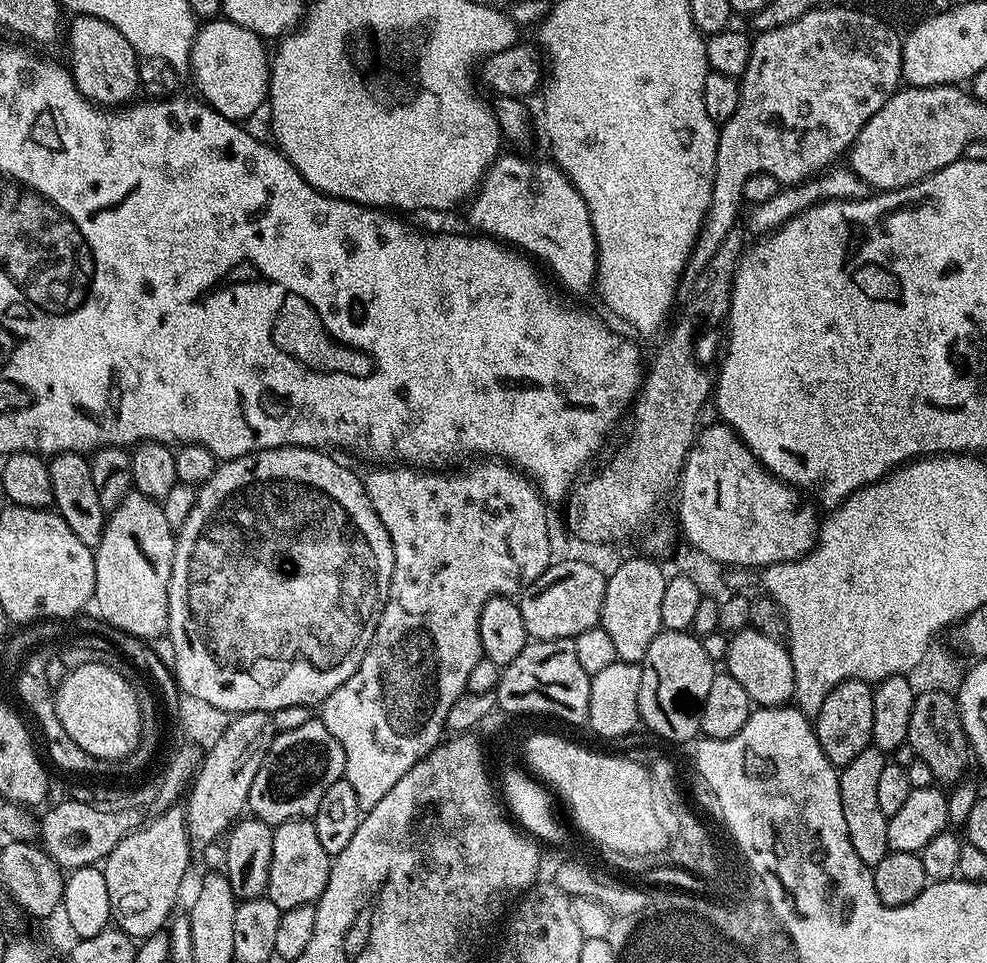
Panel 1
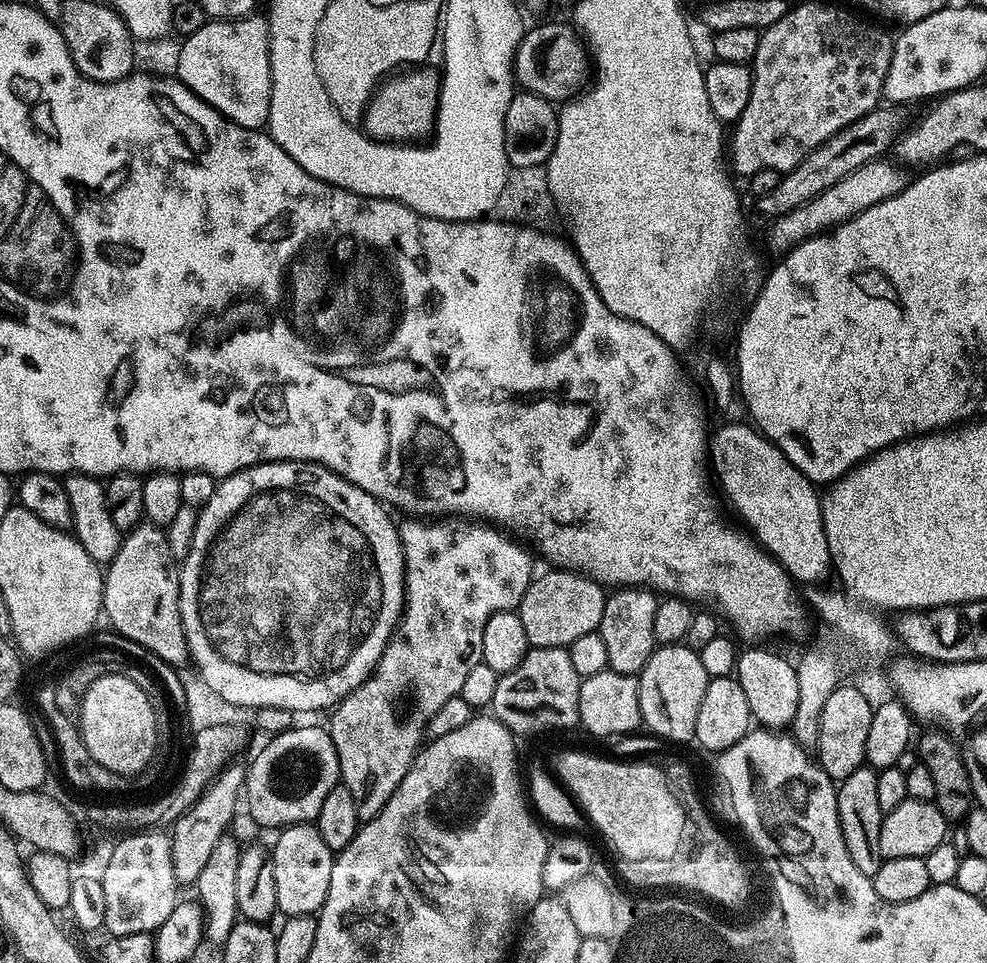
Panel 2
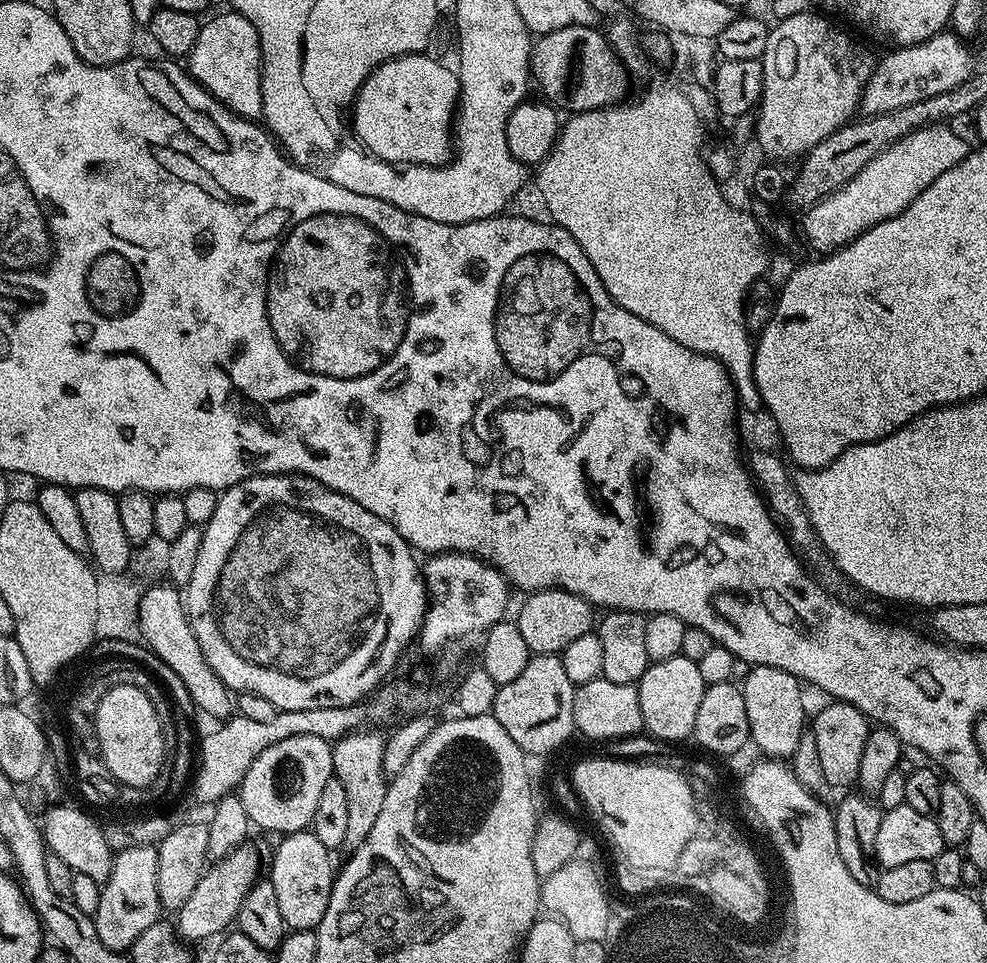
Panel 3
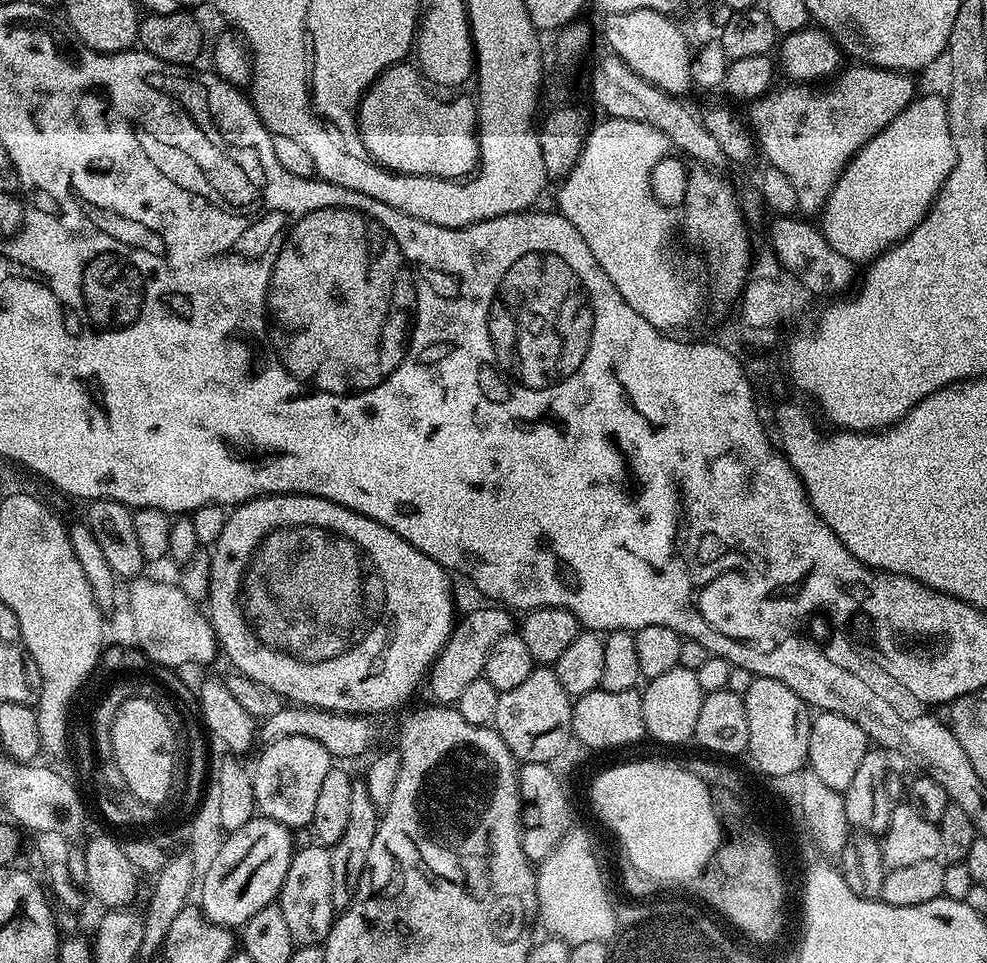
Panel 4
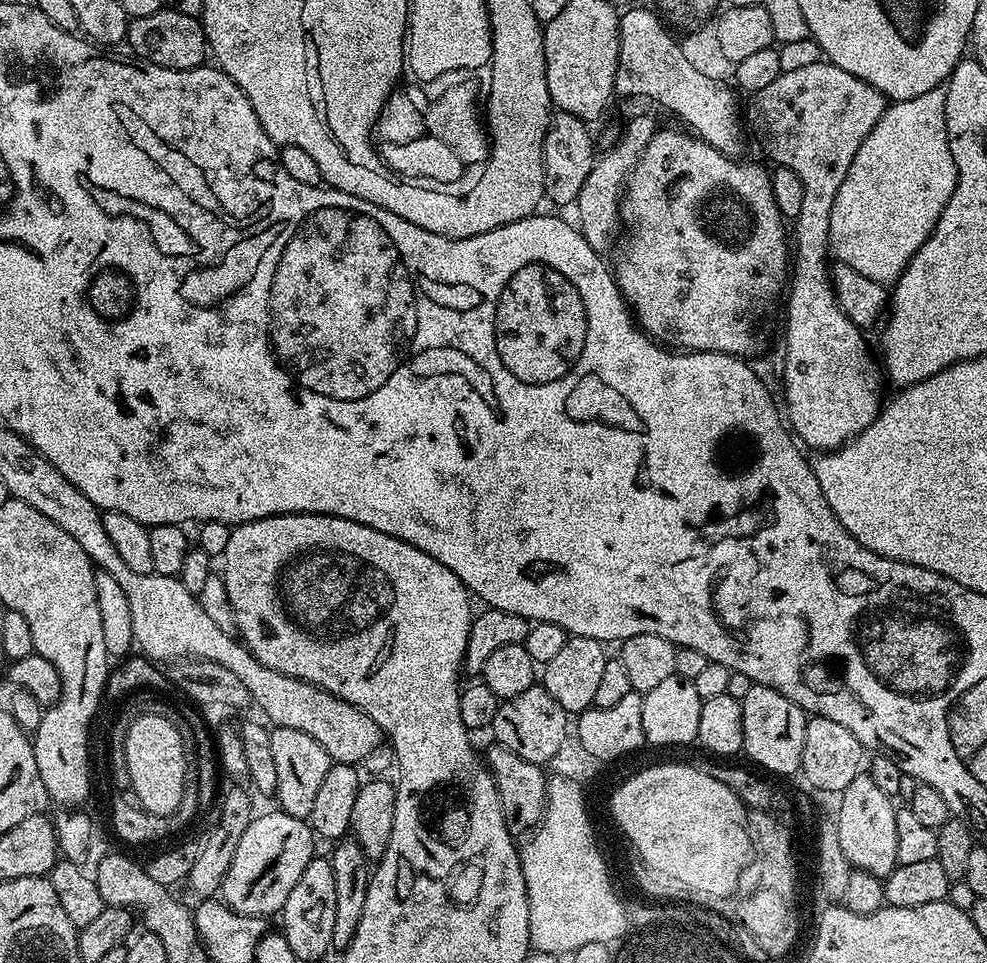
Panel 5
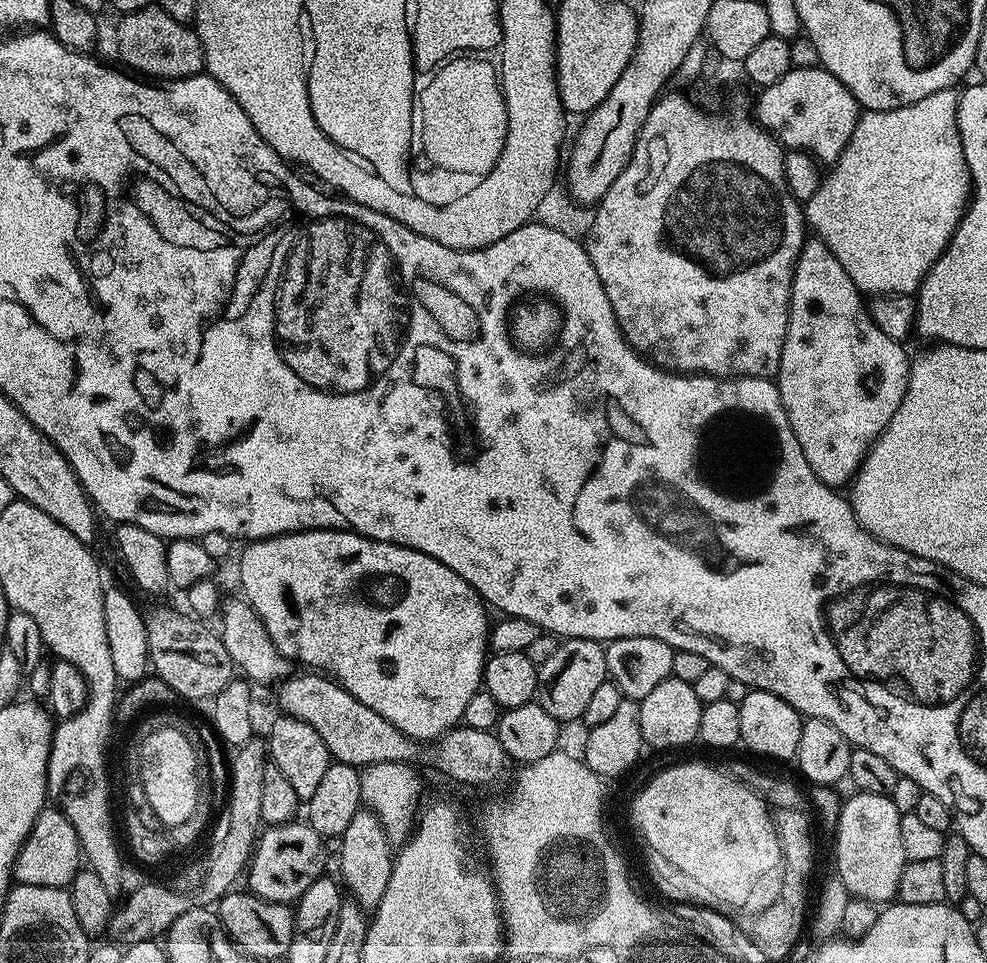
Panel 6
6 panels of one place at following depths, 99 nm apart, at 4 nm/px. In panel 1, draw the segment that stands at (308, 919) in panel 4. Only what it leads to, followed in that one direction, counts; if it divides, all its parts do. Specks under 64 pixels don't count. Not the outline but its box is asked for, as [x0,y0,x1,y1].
[266,819,333,912]

